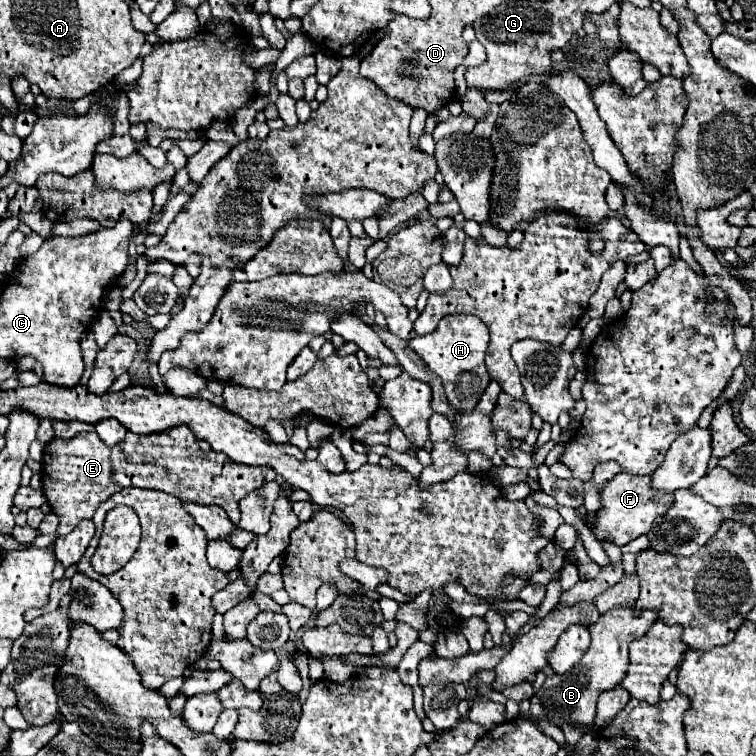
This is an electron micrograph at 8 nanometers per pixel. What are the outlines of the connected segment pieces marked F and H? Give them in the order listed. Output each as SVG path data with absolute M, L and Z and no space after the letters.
M618 473L614 479L610 479L604 489L600 491L602 509L598 509L594 515L594 521L588 525L596 541L604 543L610 541L616 547L626 545L628 541L644 535L652 521L658 515L664 515L664 511L672 505L672 493L668 495L656 495L656 491L650 489L650 475L630 475L630 473Z
M446 315L438 327L428 335L416 335L408 341L408 347L420 355L424 365L434 371L444 385L448 403L458 411L476 409L490 375L484 365L484 355L488 347L488 327L474 315Z

